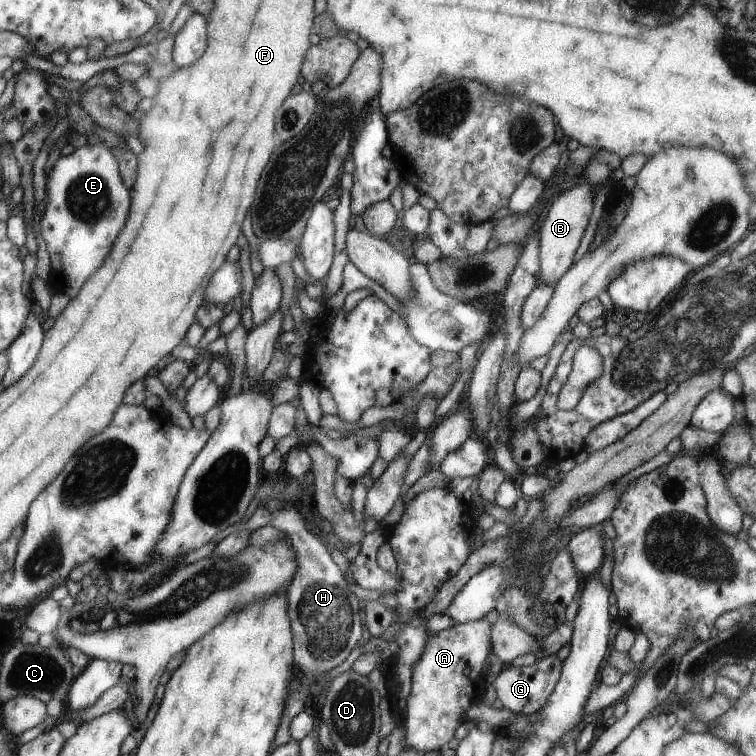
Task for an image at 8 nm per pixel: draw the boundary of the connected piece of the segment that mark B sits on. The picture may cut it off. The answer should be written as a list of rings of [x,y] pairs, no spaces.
[[[598,149],[595,154],[586,162],[582,172],[577,170],[578,181],[561,191],[549,202],[549,206],[543,211],[539,220],[539,244],[538,244],[538,284],[549,283],[555,286],[556,282],[566,273],[571,266],[571,259],[579,240],[587,226],[589,214],[591,214],[591,198],[593,198],[593,186],[607,178],[611,170],[619,166],[619,155],[605,149]]]

